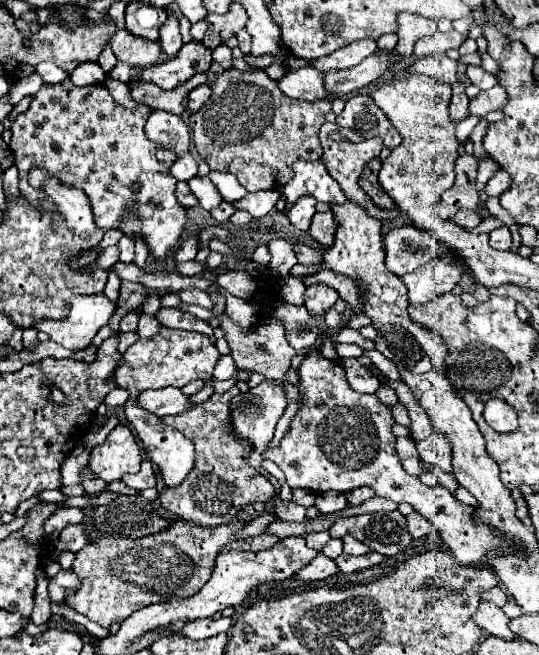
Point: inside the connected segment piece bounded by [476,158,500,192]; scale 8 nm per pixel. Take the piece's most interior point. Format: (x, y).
(488, 167)

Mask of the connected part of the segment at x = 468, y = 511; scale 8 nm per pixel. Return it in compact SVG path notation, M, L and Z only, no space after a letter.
M316 350L308 352L306 360L300 366L300 392L304 396L304 404L296 412L290 430L282 438L280 446L266 450L264 454L266 460L272 460L280 466L292 490L336 490L344 494L352 488L368 486L380 498L388 498L396 504L408 502L416 512L432 520L444 544L462 566L488 566L486 558L490 552L504 556L510 554L512 548L514 554L516 546L508 536L490 528L488 524L474 522L472 506L462 504L442 486L432 488L422 484L402 468L402 462L394 448L396 436L392 434L394 418L390 414L390 408L384 406L376 394L354 392L348 386L344 368L338 362L318 356Z

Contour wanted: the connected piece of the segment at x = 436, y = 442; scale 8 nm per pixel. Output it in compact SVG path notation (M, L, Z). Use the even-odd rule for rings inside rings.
M432 434L426 440L416 442L418 454L424 462L452 474L452 464L450 464L450 442L442 438L442 434Z

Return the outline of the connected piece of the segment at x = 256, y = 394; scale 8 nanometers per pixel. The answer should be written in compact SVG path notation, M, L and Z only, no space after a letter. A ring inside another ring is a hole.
M276 380L262 382L260 386L252 388L248 394L238 394L238 398L234 398L230 404L232 404L230 408L232 408L234 434L242 436L242 438L246 438L246 440L250 440L254 444L254 452L250 454L248 462L252 466L260 466L262 464L262 452L268 448L268 442L274 436L276 422L282 418L286 406L288 406L284 386L282 386L282 382L276 382Z

